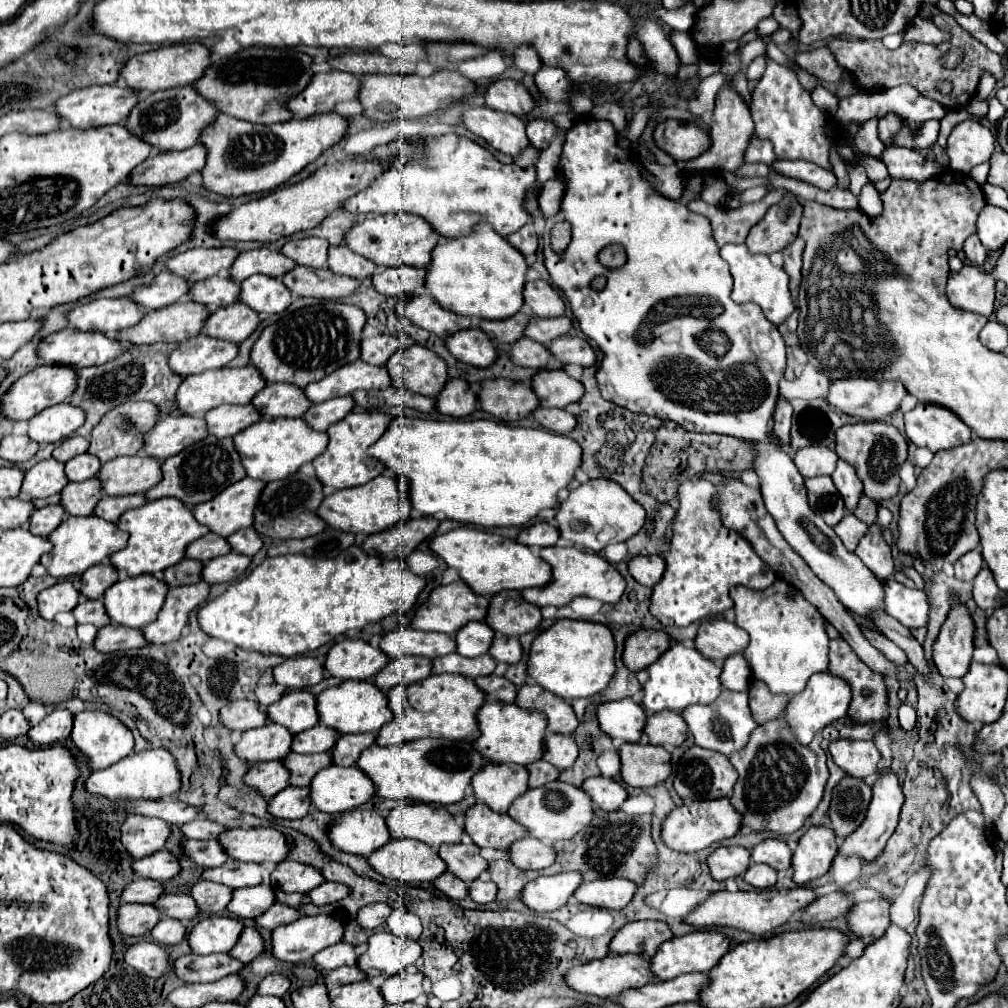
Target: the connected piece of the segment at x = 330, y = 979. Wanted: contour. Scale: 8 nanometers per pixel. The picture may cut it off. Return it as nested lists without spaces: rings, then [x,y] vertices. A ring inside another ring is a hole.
[[[340,967],[334,969],[326,975],[324,985],[344,985],[344,983],[356,983],[356,981],[366,981],[368,975],[364,975],[364,971],[360,971],[360,967]]]

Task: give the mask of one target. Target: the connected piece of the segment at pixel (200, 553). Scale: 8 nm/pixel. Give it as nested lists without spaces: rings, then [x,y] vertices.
[[[208,533],[208,535],[192,541],[192,547],[188,547],[186,557],[210,561],[210,559],[214,559],[218,555],[226,555],[230,551],[232,551],[232,547],[228,547],[228,539],[220,539],[220,535]]]

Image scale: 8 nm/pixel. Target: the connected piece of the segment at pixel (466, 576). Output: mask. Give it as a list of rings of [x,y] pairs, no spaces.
[[[460,527],[450,533],[438,535],[432,539],[430,549],[446,561],[448,567],[456,569],[460,579],[470,585],[472,591],[480,595],[496,595],[504,589],[522,591],[526,587],[542,587],[552,579],[552,569],[544,559],[534,555],[530,547],[516,543],[514,539],[506,539],[496,533],[488,533],[482,529]]]

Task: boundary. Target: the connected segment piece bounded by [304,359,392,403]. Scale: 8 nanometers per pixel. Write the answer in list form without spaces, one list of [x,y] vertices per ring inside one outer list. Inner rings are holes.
[[[358,359],[356,363],[348,363],[340,369],[336,369],[332,375],[324,377],[318,383],[310,383],[310,387],[304,389],[306,397],[312,403],[328,401],[332,397],[350,395],[358,389],[384,389],[392,385],[392,375],[388,375],[386,367],[370,365]]]

